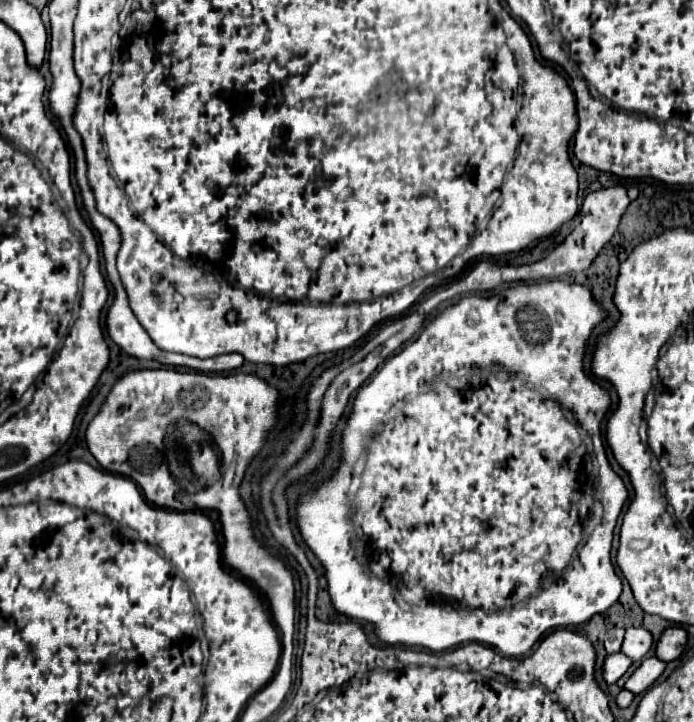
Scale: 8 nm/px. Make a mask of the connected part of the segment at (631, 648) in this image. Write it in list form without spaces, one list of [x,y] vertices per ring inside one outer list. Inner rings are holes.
[[[628,628],[622,644],[622,652],[632,660],[642,660],[652,648],[652,634],[644,628]]]

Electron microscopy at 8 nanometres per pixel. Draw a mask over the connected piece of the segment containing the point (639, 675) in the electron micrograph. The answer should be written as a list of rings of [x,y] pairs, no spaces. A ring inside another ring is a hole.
[[[644,658],[642,664],[634,670],[634,674],[628,678],[626,688],[634,694],[642,694],[646,692],[664,672],[666,662],[662,662],[660,658]]]

